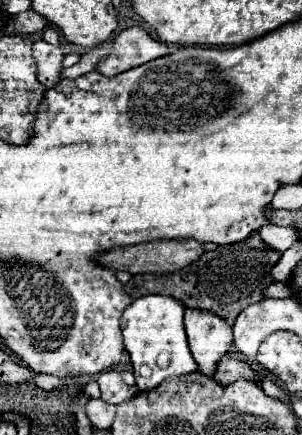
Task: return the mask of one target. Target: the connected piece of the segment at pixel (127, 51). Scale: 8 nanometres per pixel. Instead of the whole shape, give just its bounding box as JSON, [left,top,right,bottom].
[97,26,171,76]

